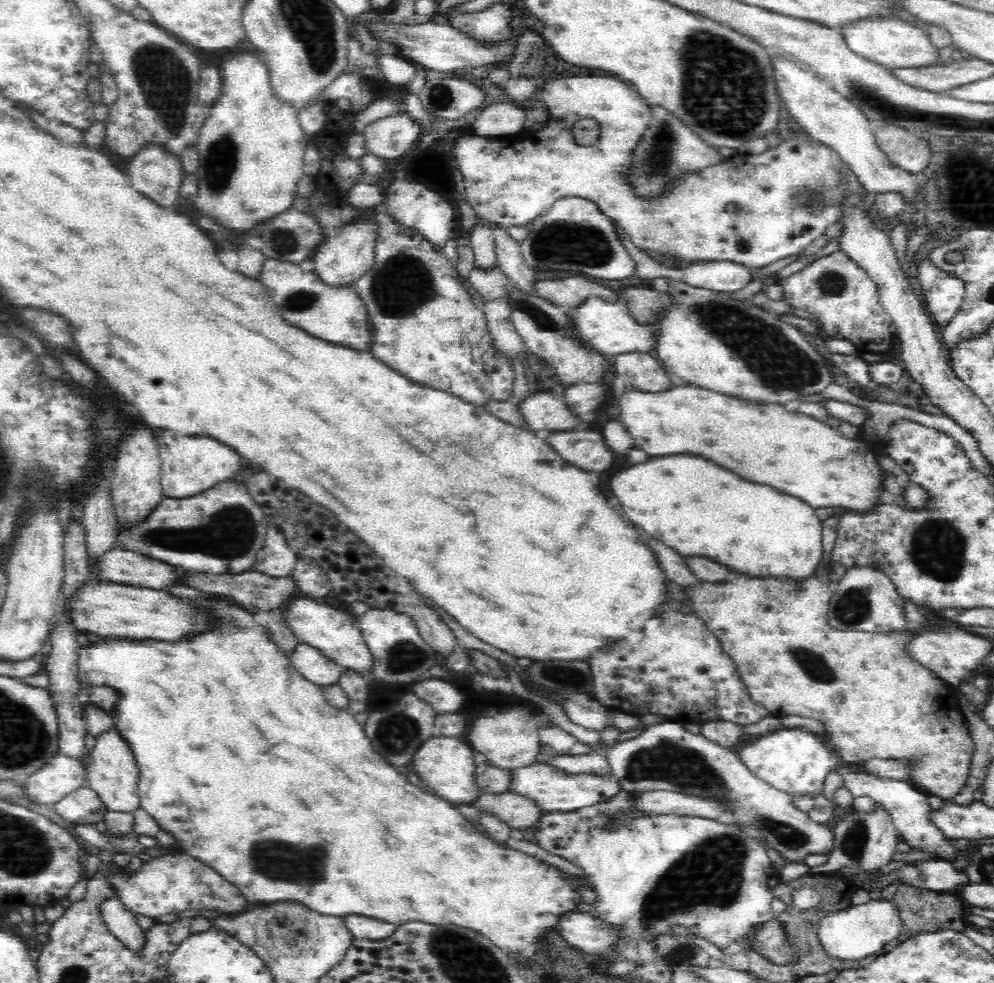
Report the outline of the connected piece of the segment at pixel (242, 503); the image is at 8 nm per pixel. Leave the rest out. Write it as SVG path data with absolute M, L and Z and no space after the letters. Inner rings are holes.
M230 479L189 499L163 499L142 524L118 528L115 541L120 549L138 552L186 572L240 575L254 566L257 552L264 548L267 532L260 506L246 492L246 486Z

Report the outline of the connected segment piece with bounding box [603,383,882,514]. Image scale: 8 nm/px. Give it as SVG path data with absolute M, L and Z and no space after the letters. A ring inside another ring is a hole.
M688 383L688 386L675 386L672 391L665 393L664 395L644 395L643 392L627 391L624 390L618 398L611 398L606 404L606 408L603 410L606 415L609 415L610 421L620 422L626 426L626 430L634 436L636 440L636 448L642 448L646 450L648 454L652 456L666 456L666 454L694 454L694 456L702 456L702 458L708 458L712 460L714 464L718 466L724 466L736 474L740 474L742 478L750 480L750 482L758 482L758 484L770 484L774 488L778 488L780 492L786 492L786 494L792 494L803 502L806 502L811 508L818 509L822 506L842 506L842 508L848 508L848 510L856 510L856 514L870 514L877 507L880 507L879 497L882 492L882 468L876 464L876 458L870 454L866 444L859 442L858 440L848 440L848 438L840 438L838 434L839 430L832 430L828 424L822 423L820 420L814 417L802 414L801 412L790 412L786 408L772 408L772 406L764 406L762 404L750 404L750 402L744 402L744 400L734 400L732 396L718 396L718 392L706 392L706 388L699 388ZM617 406L619 413L617 415L609 414L609 410Z

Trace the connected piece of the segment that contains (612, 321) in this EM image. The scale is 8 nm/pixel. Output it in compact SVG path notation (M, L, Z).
M590 297L586 302L571 308L572 321L582 341L588 341L598 352L606 356L641 352L648 354L658 344L658 334L653 326L639 323L629 312L625 300L616 302Z

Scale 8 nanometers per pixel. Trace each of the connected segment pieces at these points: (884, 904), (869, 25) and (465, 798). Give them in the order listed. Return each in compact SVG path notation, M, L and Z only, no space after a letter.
M888 900L868 901L866 904L854 904L854 908L844 908L823 921L818 922L817 937L825 954L840 960L860 960L860 958L876 958L880 950L901 936L902 920L898 917L898 908Z
M873 20L841 28L846 44L856 54L892 68L932 67L937 65L938 49L922 28L904 20Z
M436 734L426 739L420 746L420 750L416 751L416 756L411 759L420 782L429 788L434 788L436 795L458 804L460 802L473 804L480 795L475 777L476 765L473 754L474 749L464 738L448 738L448 736Z

